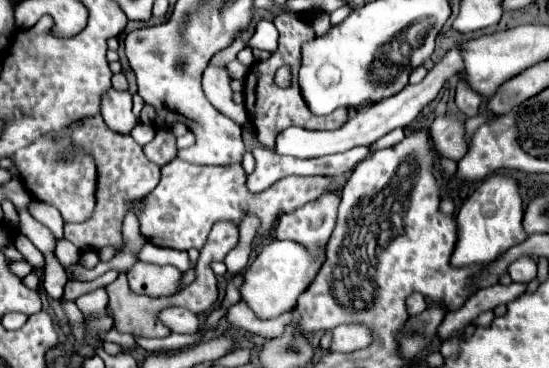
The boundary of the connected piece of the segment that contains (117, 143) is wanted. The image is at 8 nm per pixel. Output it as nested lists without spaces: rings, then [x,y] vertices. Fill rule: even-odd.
[[[101,114],[81,118],[79,126],[71,126],[71,138],[79,148],[85,150],[85,154],[91,154],[95,158],[99,184],[97,184],[97,208],[93,212],[93,218],[89,218],[85,224],[65,224],[65,238],[79,248],[107,246],[109,242],[116,242],[119,249],[124,243],[123,218],[133,202],[147,196],[159,184],[159,166],[145,158],[141,146],[131,136],[113,132],[103,122]]]

